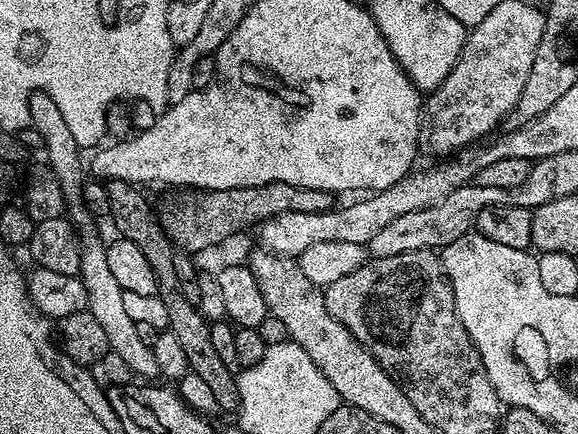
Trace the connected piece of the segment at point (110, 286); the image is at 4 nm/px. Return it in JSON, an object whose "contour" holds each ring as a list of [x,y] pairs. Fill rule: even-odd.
{"contour":[[[77,147],[68,148],[51,150],[49,158],[47,158],[47,164],[62,185],[68,218],[80,230],[81,272],[79,276],[83,287],[87,287],[87,299],[89,300],[87,311],[91,315],[95,315],[95,319],[99,319],[99,323],[103,326],[103,331],[107,331],[107,341],[110,350],[126,361],[127,367],[131,367],[134,375],[141,379],[160,378],[161,371],[159,363],[155,361],[153,346],[143,343],[143,339],[139,339],[139,327],[135,323],[135,319],[126,317],[123,312],[123,290],[119,287],[119,282],[116,281],[115,275],[111,275],[111,270],[107,268],[106,242],[104,240],[101,242],[97,238],[95,230],[85,229],[88,227],[89,221],[91,222],[91,215],[85,210],[85,205],[81,202],[81,187],[87,180],[86,174],[81,174],[82,150]]]}

